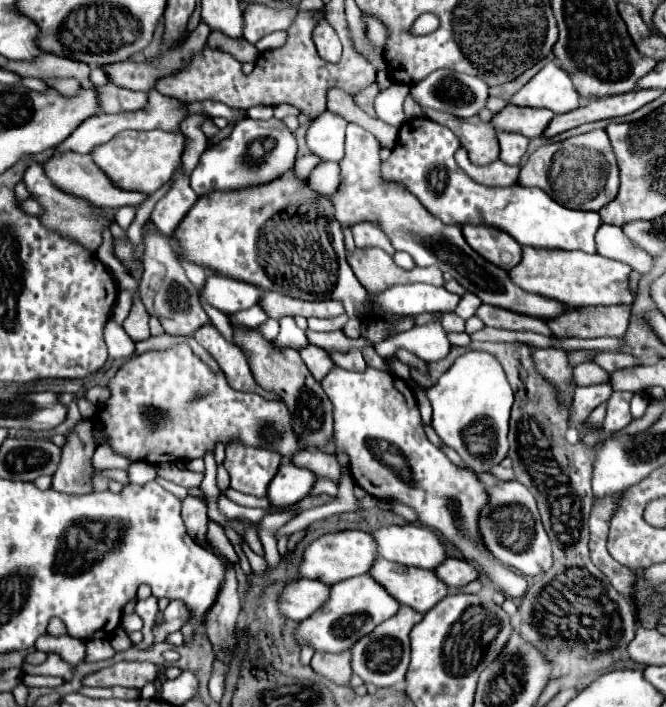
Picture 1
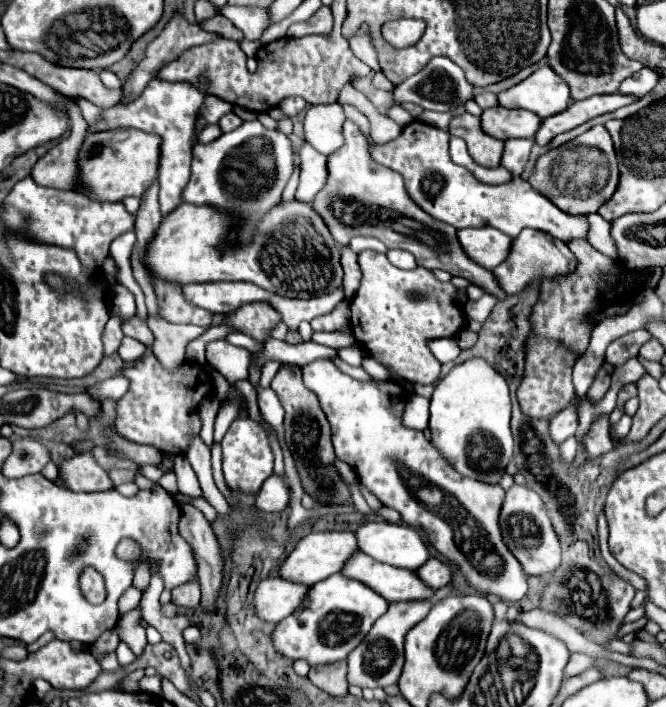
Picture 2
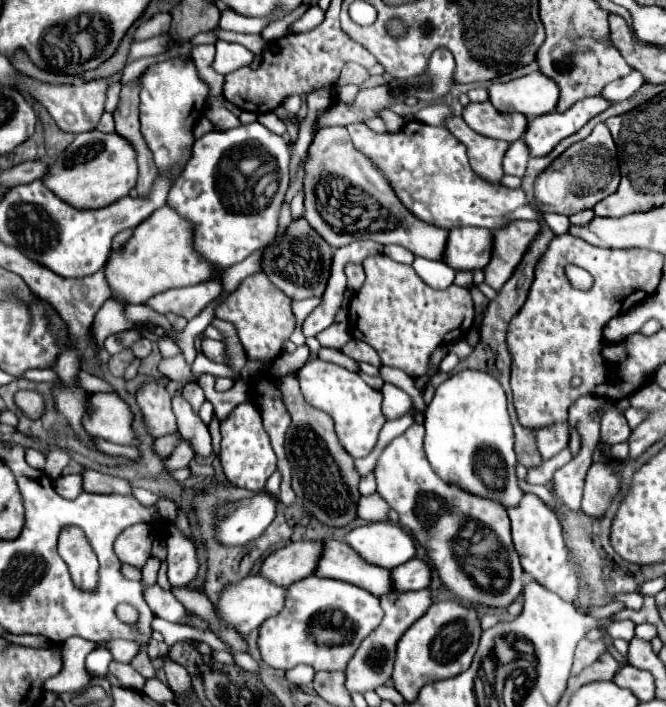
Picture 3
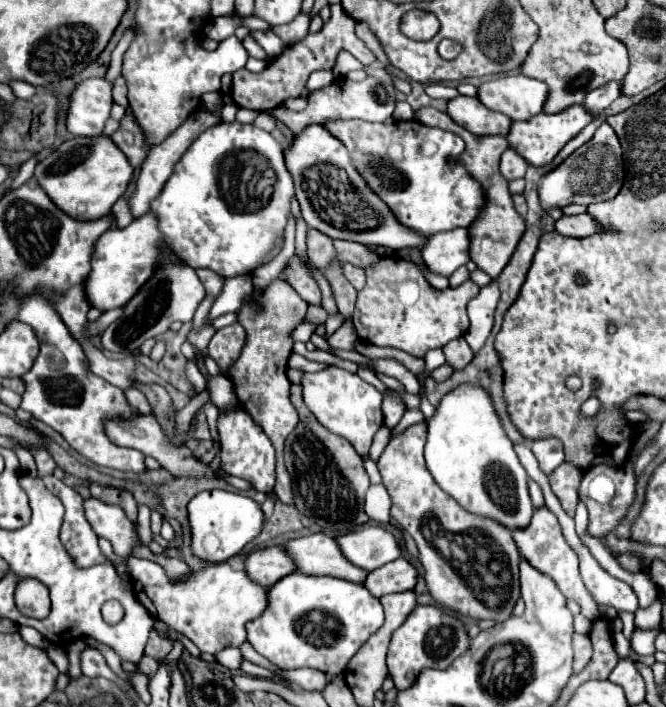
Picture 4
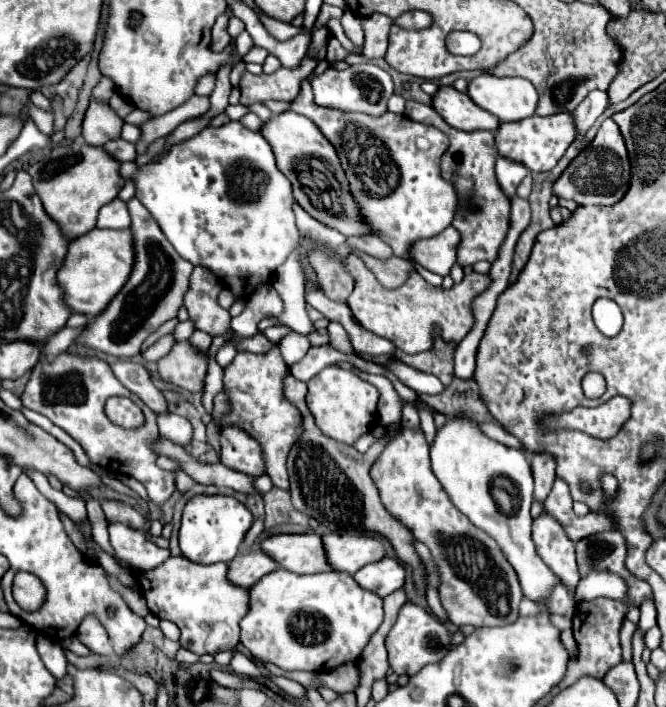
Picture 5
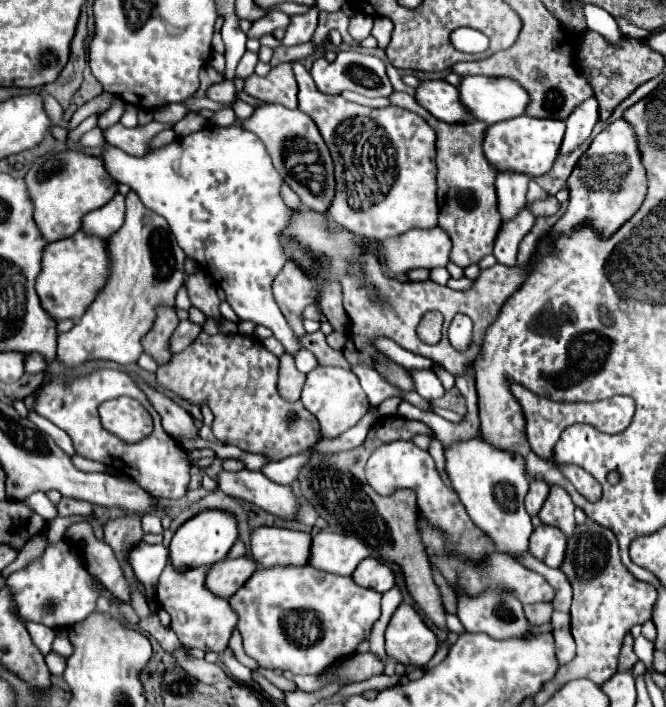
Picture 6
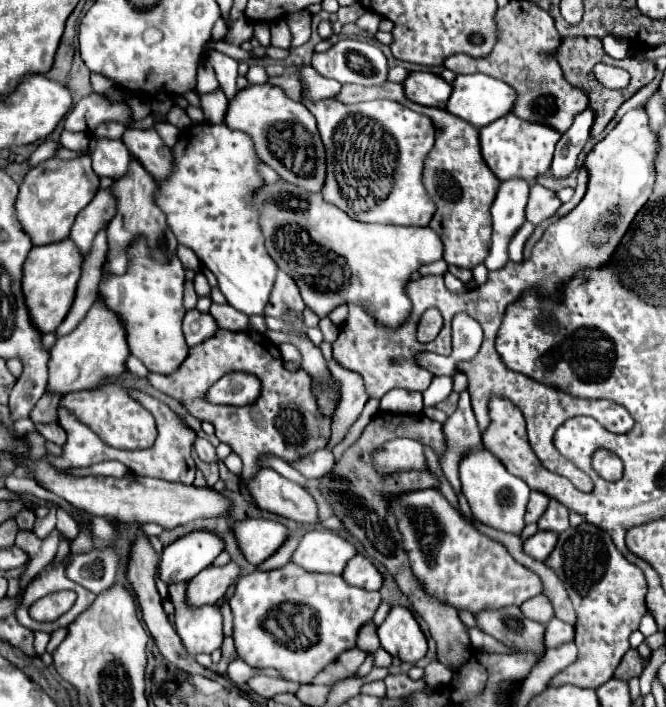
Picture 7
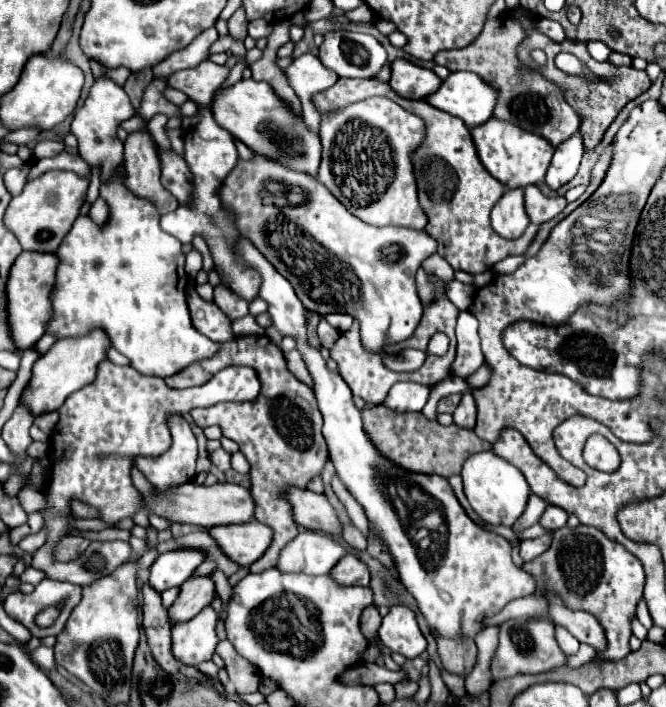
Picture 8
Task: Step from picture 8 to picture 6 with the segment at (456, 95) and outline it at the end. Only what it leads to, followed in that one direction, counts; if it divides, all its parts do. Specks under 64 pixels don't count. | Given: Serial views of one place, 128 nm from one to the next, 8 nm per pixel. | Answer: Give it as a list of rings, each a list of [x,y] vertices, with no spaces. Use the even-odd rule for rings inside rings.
[[[464,76],[458,90],[464,106],[486,124],[522,116],[530,104],[530,94],[512,78]]]

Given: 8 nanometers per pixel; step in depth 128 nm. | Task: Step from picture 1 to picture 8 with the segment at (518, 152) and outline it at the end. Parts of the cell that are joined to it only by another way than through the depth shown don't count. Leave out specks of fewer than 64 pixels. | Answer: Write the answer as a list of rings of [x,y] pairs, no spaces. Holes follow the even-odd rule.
[[[506,190],[492,208],[492,228],[498,236],[522,236],[528,224],[530,220],[524,210],[524,190]]]

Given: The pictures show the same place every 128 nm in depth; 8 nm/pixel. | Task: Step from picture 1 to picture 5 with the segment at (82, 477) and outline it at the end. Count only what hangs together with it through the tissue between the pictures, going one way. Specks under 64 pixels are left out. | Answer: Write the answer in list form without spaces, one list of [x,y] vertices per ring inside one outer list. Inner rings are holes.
[[[100,500],[100,506],[102,506],[106,518],[112,520],[112,522],[122,522],[122,524],[128,524],[132,528],[142,528],[144,526],[144,516],[126,502]]]

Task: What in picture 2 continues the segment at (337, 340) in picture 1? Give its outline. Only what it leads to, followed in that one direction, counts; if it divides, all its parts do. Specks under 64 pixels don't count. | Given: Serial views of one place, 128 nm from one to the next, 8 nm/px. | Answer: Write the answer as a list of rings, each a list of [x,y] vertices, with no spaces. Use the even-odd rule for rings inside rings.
[[[350,344],[342,350],[338,350],[338,358],[342,358],[344,362],[348,362],[352,366],[360,366],[360,344]]]

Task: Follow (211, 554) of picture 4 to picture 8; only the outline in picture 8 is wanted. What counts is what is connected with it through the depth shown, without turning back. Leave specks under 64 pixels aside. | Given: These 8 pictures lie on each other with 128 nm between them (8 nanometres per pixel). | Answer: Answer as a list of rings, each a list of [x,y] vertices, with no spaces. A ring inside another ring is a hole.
[[[180,548],[180,550],[160,554],[150,568],[148,582],[158,592],[180,586],[184,580],[188,580],[194,574],[194,570],[204,560],[206,560],[206,552],[196,548]]]

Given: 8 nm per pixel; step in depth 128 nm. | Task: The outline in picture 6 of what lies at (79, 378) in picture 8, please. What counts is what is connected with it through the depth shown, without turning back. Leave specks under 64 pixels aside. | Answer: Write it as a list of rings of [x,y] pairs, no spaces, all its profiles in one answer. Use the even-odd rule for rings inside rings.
[[[128,192],[126,196],[126,222],[124,226],[108,238],[110,258],[112,258],[112,276],[86,314],[76,322],[70,332],[62,332],[58,336],[58,358],[68,366],[78,366],[86,360],[112,360],[118,364],[136,362],[142,354],[142,336],[152,328],[156,320],[158,306],[174,306],[174,298],[184,284],[184,260],[186,254],[176,244],[174,236],[166,220],[154,212],[150,212],[136,196],[136,192]]]

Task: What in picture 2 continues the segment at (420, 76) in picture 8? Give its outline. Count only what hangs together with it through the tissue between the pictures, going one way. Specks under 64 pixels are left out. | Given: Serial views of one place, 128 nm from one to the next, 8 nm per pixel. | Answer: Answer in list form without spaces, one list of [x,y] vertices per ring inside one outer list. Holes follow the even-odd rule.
[[[502,106],[488,108],[482,114],[482,128],[486,134],[508,140],[508,138],[534,138],[540,128],[538,114],[528,110],[508,110]]]

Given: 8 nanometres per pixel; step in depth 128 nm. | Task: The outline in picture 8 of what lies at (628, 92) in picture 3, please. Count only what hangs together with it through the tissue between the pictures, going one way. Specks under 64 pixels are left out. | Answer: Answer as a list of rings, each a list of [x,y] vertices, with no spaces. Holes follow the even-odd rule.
[[[578,130],[574,136],[570,136],[560,146],[556,146],[556,152],[552,156],[552,164],[550,164],[546,178],[544,178],[546,184],[550,188],[560,188],[560,186],[568,184],[578,172],[582,154],[584,154],[584,144],[582,144],[582,136]]]

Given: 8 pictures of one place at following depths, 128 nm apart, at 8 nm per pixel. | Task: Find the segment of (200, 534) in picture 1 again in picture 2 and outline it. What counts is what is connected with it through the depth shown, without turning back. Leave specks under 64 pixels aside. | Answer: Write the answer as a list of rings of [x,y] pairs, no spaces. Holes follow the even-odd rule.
[[[182,504],[180,510],[179,533],[192,544],[192,550],[198,562],[198,576],[202,586],[200,606],[206,612],[214,612],[218,596],[220,596],[220,588],[222,588],[222,578],[224,578],[222,548],[212,532],[210,522],[204,518],[204,514],[196,506]]]

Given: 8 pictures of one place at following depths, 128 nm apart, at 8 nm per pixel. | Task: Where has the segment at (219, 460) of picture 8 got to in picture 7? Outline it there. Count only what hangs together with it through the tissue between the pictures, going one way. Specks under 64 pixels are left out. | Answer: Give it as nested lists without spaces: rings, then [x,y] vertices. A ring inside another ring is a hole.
[[[196,436],[194,438],[194,450],[198,452],[198,456],[204,460],[204,462],[218,462],[216,458],[216,448],[202,436]]]

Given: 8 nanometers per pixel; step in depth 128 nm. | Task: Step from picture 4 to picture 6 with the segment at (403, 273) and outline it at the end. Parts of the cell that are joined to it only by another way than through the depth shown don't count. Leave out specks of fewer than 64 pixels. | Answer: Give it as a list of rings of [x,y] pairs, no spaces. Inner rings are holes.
[[[358,256],[358,260],[354,260],[354,264],[362,264],[362,276],[368,278],[370,284],[374,284],[374,288],[378,288],[378,294],[382,296],[382,302],[374,302],[370,298],[366,288],[362,288],[358,284],[358,276],[342,276],[340,278],[340,284],[342,284],[342,290],[344,290],[344,310],[350,318],[350,336],[348,336],[348,342],[344,346],[344,354],[346,354],[346,359],[351,365],[362,364],[363,366],[376,368],[386,380],[390,380],[394,386],[398,386],[402,390],[414,390],[412,388],[412,378],[408,376],[408,372],[402,366],[386,360],[384,356],[380,356],[376,352],[372,345],[373,338],[380,336],[392,338],[402,348],[434,360],[436,364],[446,368],[450,374],[460,374],[462,368],[466,368],[468,364],[472,366],[474,358],[480,352],[484,332],[496,320],[504,300],[510,298],[520,288],[520,284],[526,278],[526,272],[528,272],[528,266],[526,268],[516,268],[516,266],[508,268],[508,266],[496,264],[488,270],[480,270],[480,276],[472,282],[472,286],[468,290],[450,290],[448,286],[440,286],[432,280],[424,280],[424,282],[390,280],[382,274],[380,264],[374,256]],[[430,310],[438,310],[444,316],[444,334],[442,334],[442,340],[434,346],[424,344],[416,334],[416,328],[418,328],[422,316]],[[454,314],[466,314],[474,324],[472,346],[464,352],[454,350],[448,336],[446,336],[446,330],[448,330]]]

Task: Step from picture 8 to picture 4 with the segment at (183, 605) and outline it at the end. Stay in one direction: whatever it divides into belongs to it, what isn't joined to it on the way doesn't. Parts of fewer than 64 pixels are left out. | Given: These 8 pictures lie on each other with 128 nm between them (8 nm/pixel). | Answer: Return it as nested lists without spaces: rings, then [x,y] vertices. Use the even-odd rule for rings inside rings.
[[[270,546],[270,548],[252,552],[246,558],[244,566],[246,566],[248,576],[266,588],[274,586],[278,580],[298,570],[294,558],[282,546]]]

